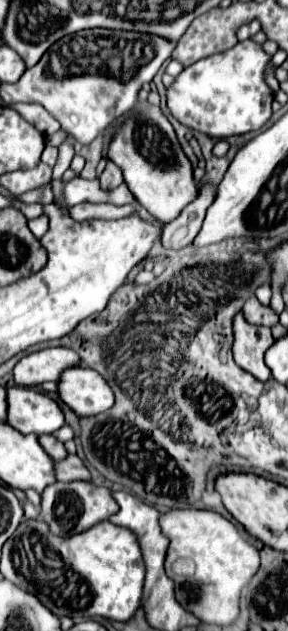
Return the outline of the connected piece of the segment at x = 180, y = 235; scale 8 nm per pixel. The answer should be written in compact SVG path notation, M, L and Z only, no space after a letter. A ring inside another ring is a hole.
M204 187L200 195L182 209L182 213L170 221L170 225L164 227L162 243L166 249L182 249L184 245L192 243L194 237L198 235L198 229L202 227L204 215L208 205L214 201L212 187Z

